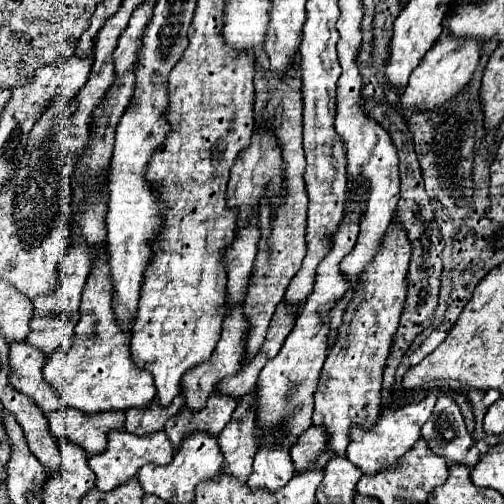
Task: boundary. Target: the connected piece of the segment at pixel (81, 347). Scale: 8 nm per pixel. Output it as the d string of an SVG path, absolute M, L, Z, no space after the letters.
M107 254L103 256L103 262L91 270L87 278L87 286L83 288L83 298L81 298L81 308L79 308L79 322L75 326L75 338L71 342L71 348L67 352L55 352L49 356L43 374L45 380L51 382L59 394L63 396L67 406L73 406L81 410L83 414L99 414L99 412L109 412L109 410L127 410L135 406L145 406L155 398L155 384L153 378L147 370L139 370L133 360L131 360L131 330L123 330L115 322L115 314L111 314L111 278L107 278Z

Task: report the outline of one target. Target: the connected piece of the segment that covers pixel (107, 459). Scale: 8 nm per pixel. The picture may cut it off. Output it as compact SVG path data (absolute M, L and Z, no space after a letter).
M109 430L109 438L107 438L107 448L101 454L95 454L89 458L89 466L97 476L97 488L107 492L113 490L125 482L129 482L131 478L137 476L139 468L155 462L155 464L169 464L173 460L175 450L171 450L171 442L167 442L167 434L163 434L163 430L155 432L155 434L131 434L127 430Z

